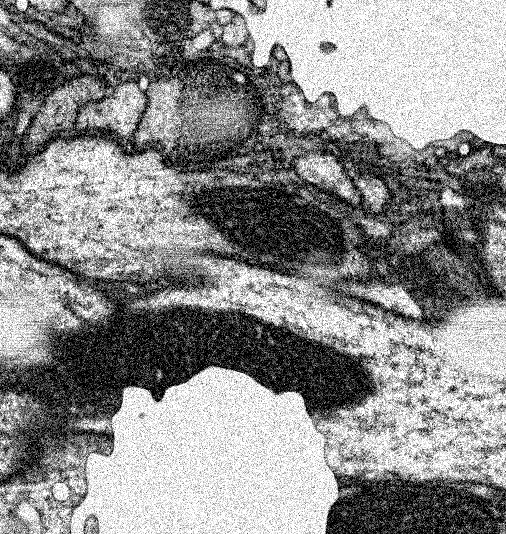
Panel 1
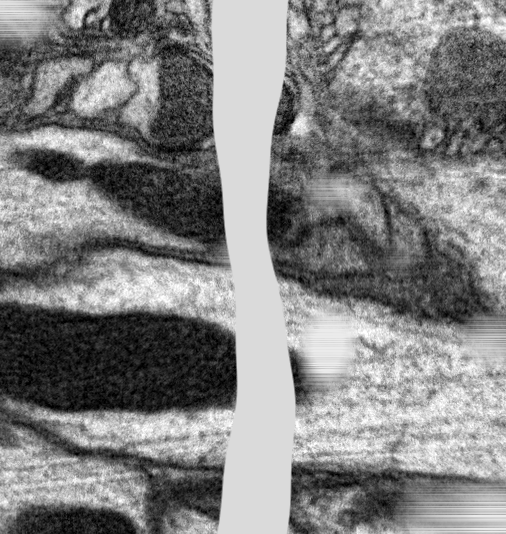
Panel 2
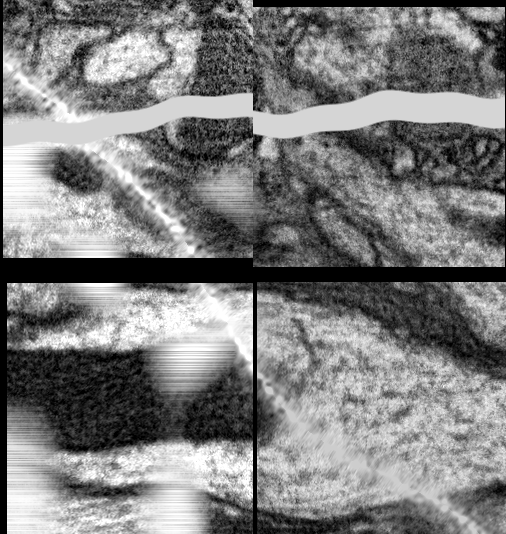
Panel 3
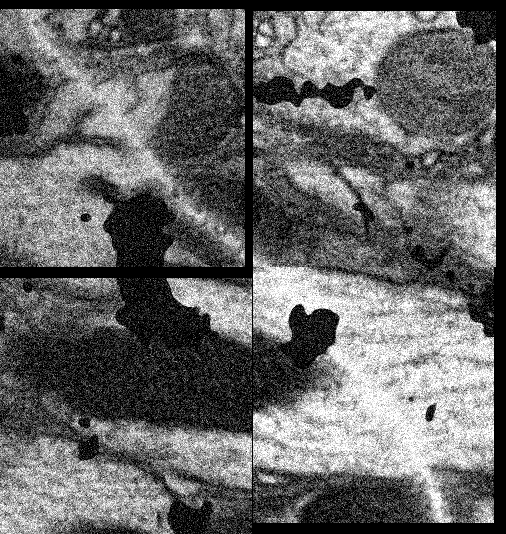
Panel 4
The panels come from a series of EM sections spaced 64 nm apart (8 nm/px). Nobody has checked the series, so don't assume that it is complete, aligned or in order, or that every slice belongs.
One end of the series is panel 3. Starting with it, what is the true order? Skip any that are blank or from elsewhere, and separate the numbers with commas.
3, 2, 4, 1

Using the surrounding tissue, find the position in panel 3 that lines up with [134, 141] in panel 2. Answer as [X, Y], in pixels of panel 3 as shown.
[156, 143]

